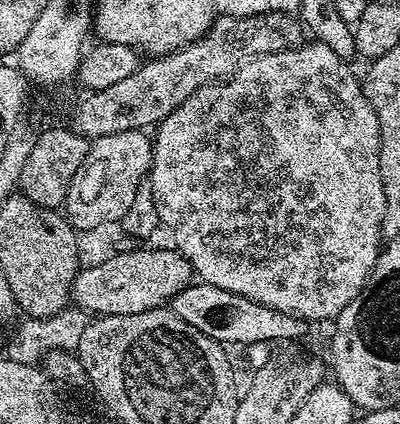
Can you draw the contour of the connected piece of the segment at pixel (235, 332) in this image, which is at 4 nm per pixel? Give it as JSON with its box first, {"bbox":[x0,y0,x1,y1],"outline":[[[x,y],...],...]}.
{"bbox":[172,281,310,347],"outline":[[[201,281],[189,285],[174,297],[172,310],[180,318],[185,319],[190,327],[195,327],[208,338],[213,338],[220,344],[230,347],[298,339],[307,329],[310,329],[309,322],[292,313],[254,303],[253,300],[246,299],[244,296],[234,295],[233,292]]]}

